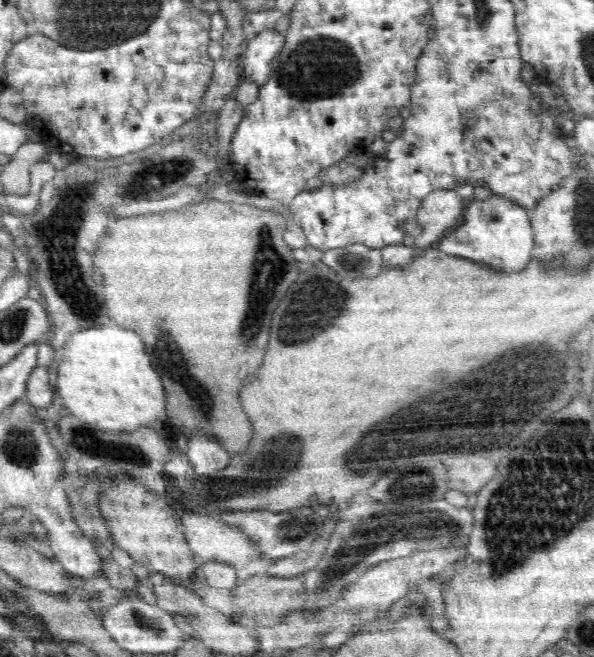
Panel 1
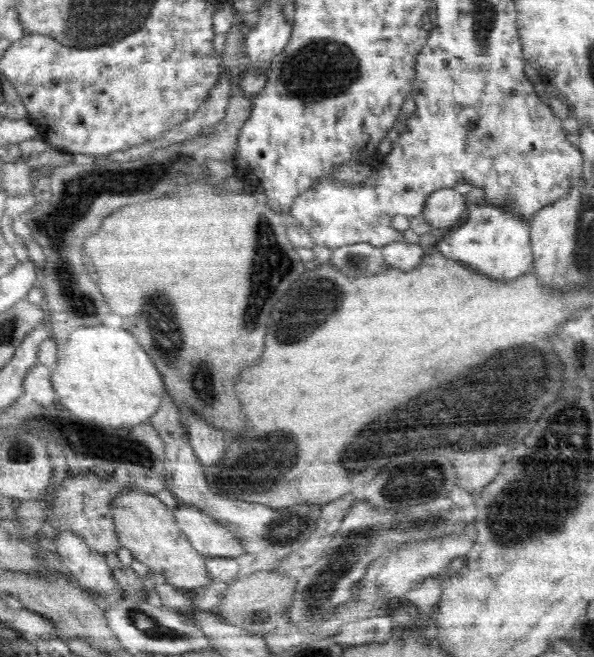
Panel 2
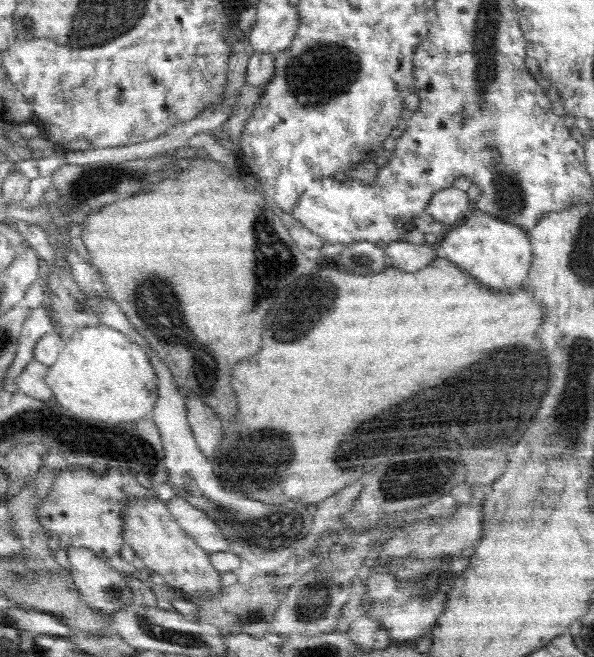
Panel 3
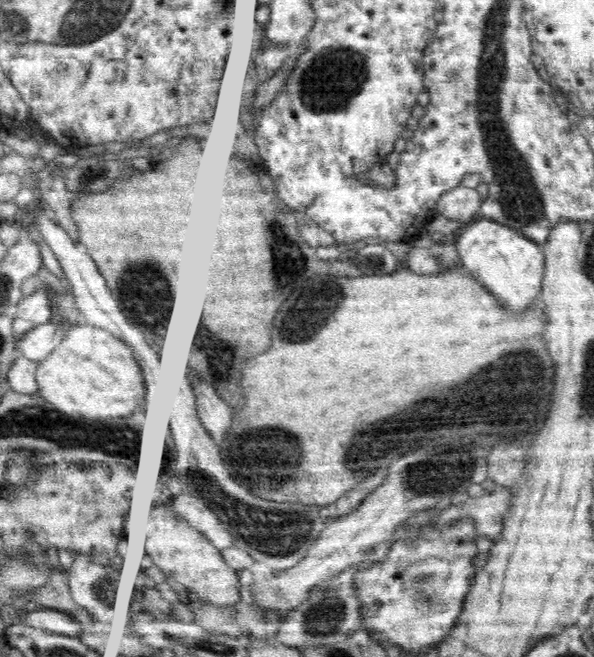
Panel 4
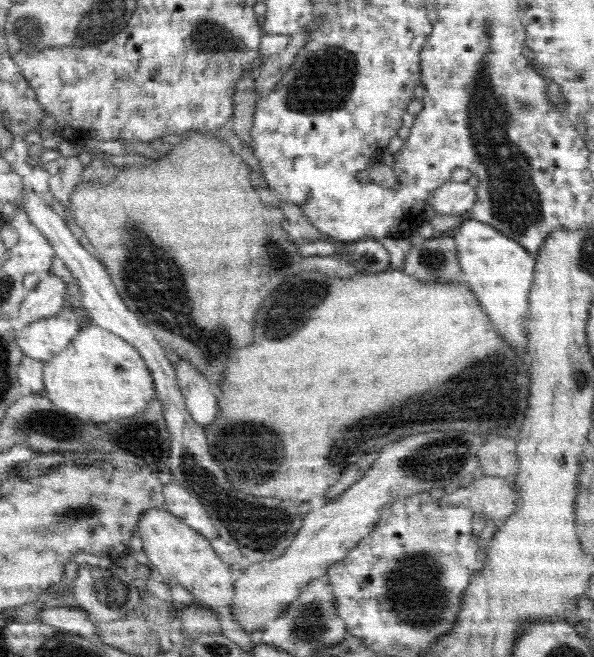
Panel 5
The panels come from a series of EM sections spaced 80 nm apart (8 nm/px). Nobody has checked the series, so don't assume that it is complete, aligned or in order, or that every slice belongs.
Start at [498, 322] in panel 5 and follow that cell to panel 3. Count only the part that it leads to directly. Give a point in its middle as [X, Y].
[490, 249]

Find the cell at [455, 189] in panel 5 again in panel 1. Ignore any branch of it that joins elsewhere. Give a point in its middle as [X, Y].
[440, 211]

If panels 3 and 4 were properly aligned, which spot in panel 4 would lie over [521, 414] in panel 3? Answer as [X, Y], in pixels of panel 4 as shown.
[537, 417]

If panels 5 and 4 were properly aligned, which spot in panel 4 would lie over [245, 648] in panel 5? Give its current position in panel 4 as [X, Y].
[257, 650]

